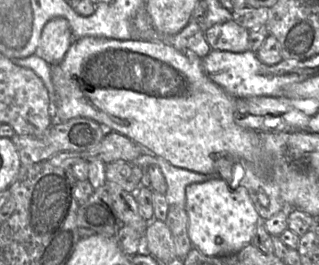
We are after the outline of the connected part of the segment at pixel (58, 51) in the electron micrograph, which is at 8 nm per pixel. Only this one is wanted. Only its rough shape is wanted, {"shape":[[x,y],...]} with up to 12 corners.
{"shape":[[65,18],[43,27],[35,54],[50,65],[64,59],[74,37]]}

